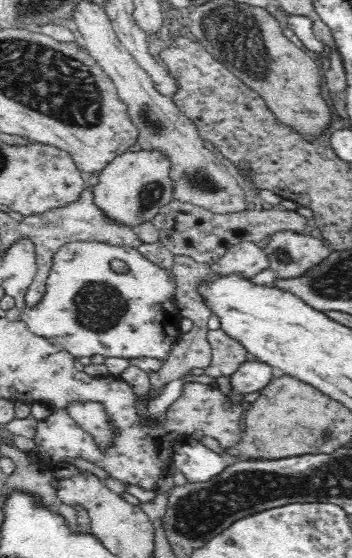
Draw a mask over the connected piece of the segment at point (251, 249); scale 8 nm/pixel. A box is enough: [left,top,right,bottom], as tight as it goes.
[215,241,271,277]

